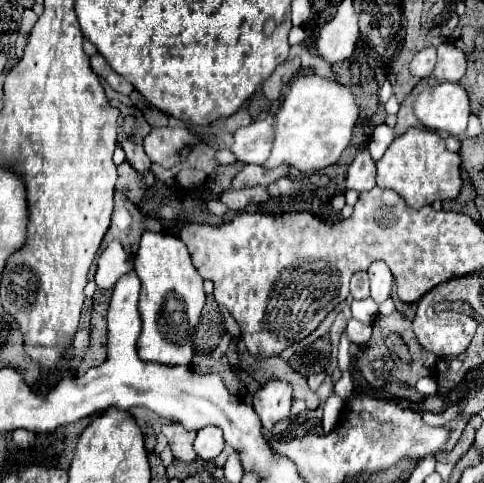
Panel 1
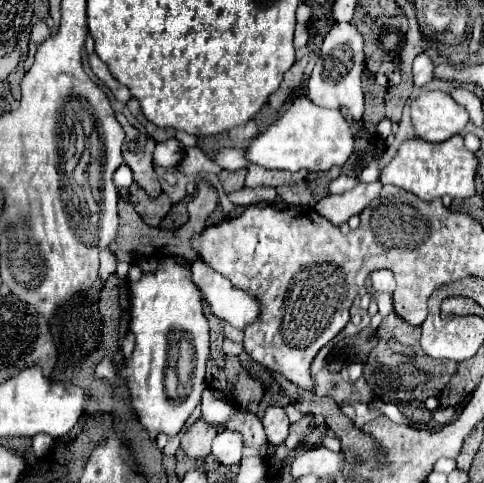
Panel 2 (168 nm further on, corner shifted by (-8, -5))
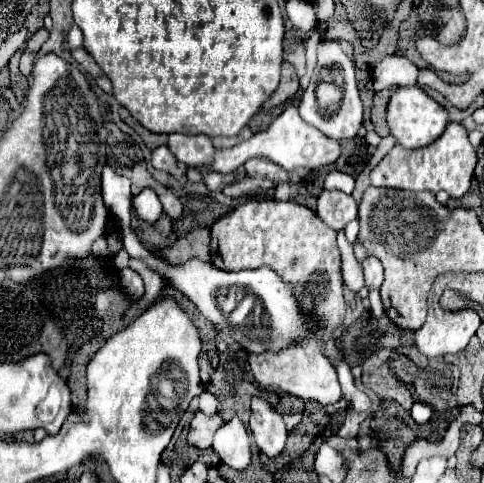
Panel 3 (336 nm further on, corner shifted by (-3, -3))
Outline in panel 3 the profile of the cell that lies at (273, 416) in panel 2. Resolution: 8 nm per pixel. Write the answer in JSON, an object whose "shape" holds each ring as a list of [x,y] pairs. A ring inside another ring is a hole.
{"shape":[[[255,398],[251,402],[251,420],[249,428],[255,438],[255,446],[267,454],[269,458],[275,458],[283,452],[287,442],[287,428],[283,422],[283,416],[271,408],[269,402]]]}

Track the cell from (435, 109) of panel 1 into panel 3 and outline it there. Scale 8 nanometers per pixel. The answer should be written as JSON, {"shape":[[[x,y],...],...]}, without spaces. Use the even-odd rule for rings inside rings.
{"shape":[[[399,86],[391,94],[387,104],[387,126],[389,134],[397,140],[399,146],[407,150],[423,148],[443,134],[447,126],[447,110],[441,104],[437,104],[431,96],[427,96],[419,86]]]}

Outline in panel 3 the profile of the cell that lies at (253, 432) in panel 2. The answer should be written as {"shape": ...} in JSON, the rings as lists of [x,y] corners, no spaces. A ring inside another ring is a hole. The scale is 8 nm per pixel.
{"shape":[[[203,390],[203,394],[199,396],[199,410],[203,414],[217,414],[217,398],[211,392]]]}

